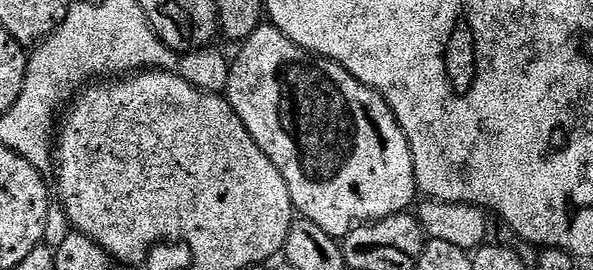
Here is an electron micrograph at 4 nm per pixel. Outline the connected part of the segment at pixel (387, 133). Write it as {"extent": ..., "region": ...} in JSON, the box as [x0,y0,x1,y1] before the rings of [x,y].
{"extent":[226,22,418,238],"region":[[[271,22],[261,23],[260,27],[254,30],[254,34],[250,34],[250,38],[246,38],[239,48],[240,53],[237,54],[236,60],[234,56],[230,64],[226,99],[238,114],[238,118],[242,118],[250,138],[254,138],[254,142],[262,150],[262,154],[266,154],[266,158],[270,158],[270,162],[274,162],[274,166],[278,166],[278,174],[282,174],[282,178],[290,190],[292,207],[303,219],[309,220],[314,226],[321,228],[328,236],[343,238],[357,226],[384,220],[388,216],[398,216],[411,209],[408,207],[411,206],[412,199],[418,196],[418,189],[414,178],[414,162],[410,154],[408,139],[394,118],[390,105],[373,88],[368,88],[362,82],[355,80],[342,65],[327,60],[325,56],[314,56],[294,42],[290,42],[290,38],[283,36]]]}

